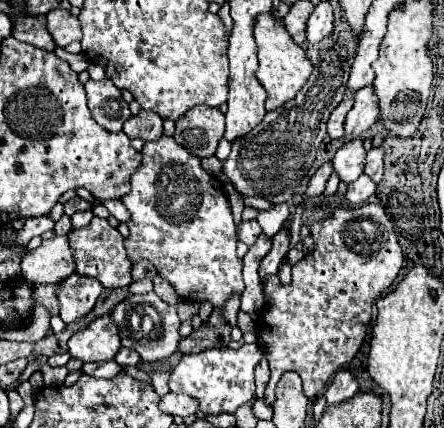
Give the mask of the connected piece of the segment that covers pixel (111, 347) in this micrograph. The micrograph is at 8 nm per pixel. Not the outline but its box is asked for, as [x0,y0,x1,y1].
[69,314,121,362]

